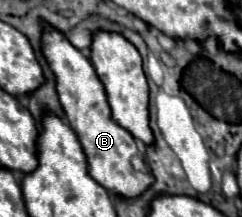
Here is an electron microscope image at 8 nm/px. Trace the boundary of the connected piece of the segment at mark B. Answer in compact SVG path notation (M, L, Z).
M44 25L42 51L44 51L44 57L50 65L50 69L56 75L56 91L58 91L62 109L66 113L68 125L76 133L78 141L82 143L84 153L88 157L90 177L96 183L100 183L106 191L110 191L112 195L140 197L140 193L144 193L148 189L148 185L152 185L152 181L154 181L152 171L150 169L138 171L132 167L132 157L140 157L140 159L144 159L144 157L140 153L136 139L112 119L112 111L108 107L108 97L104 93L104 85L96 77L96 71L94 71L90 59L86 59L74 45L70 45L60 31L56 31L48 25Z

